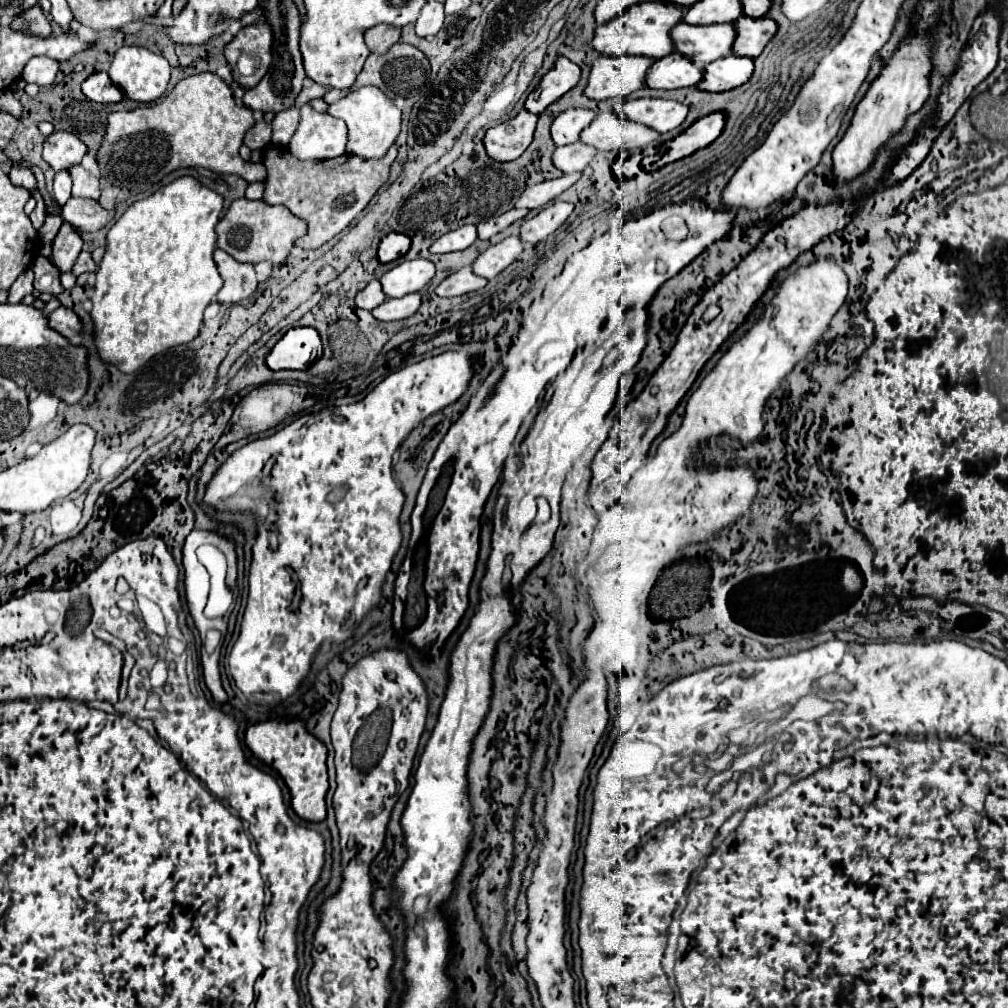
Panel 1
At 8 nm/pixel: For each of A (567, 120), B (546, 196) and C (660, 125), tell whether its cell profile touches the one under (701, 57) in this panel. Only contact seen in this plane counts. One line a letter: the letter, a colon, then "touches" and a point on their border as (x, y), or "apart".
A: apart
B: apart
C: apart

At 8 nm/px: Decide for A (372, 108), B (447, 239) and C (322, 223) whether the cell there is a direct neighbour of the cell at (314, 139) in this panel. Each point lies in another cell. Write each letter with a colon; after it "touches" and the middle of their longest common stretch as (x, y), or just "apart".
A: touches (346, 127)
B: apart
C: touches (312, 159)

